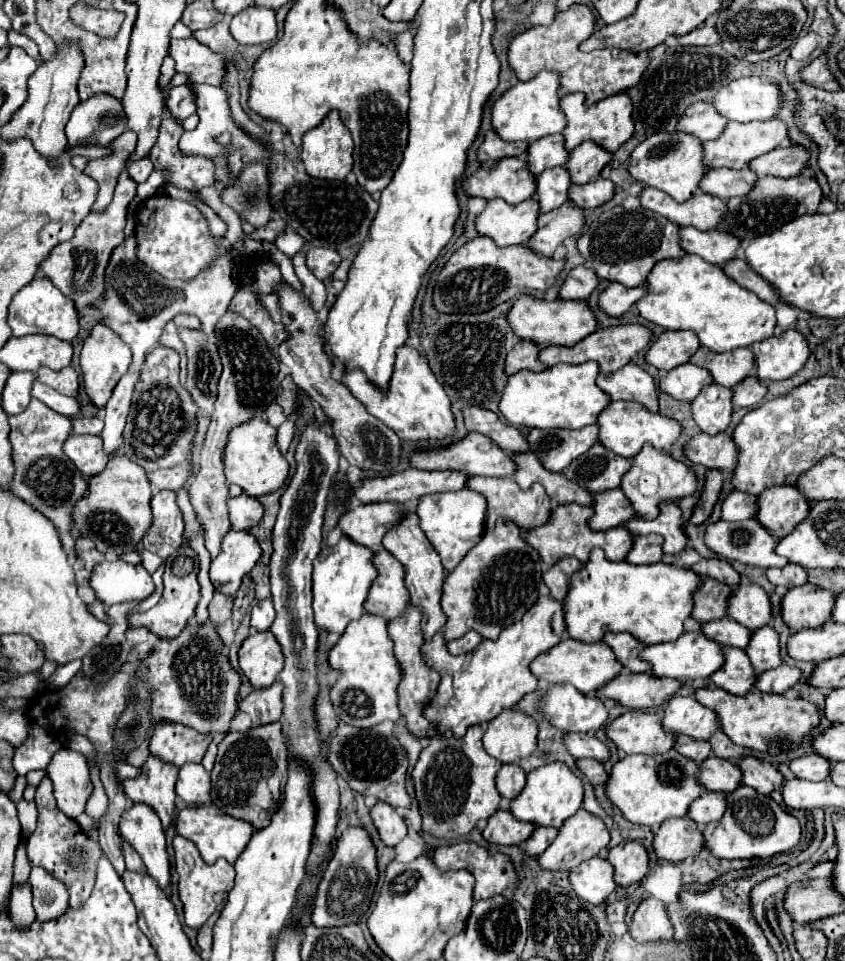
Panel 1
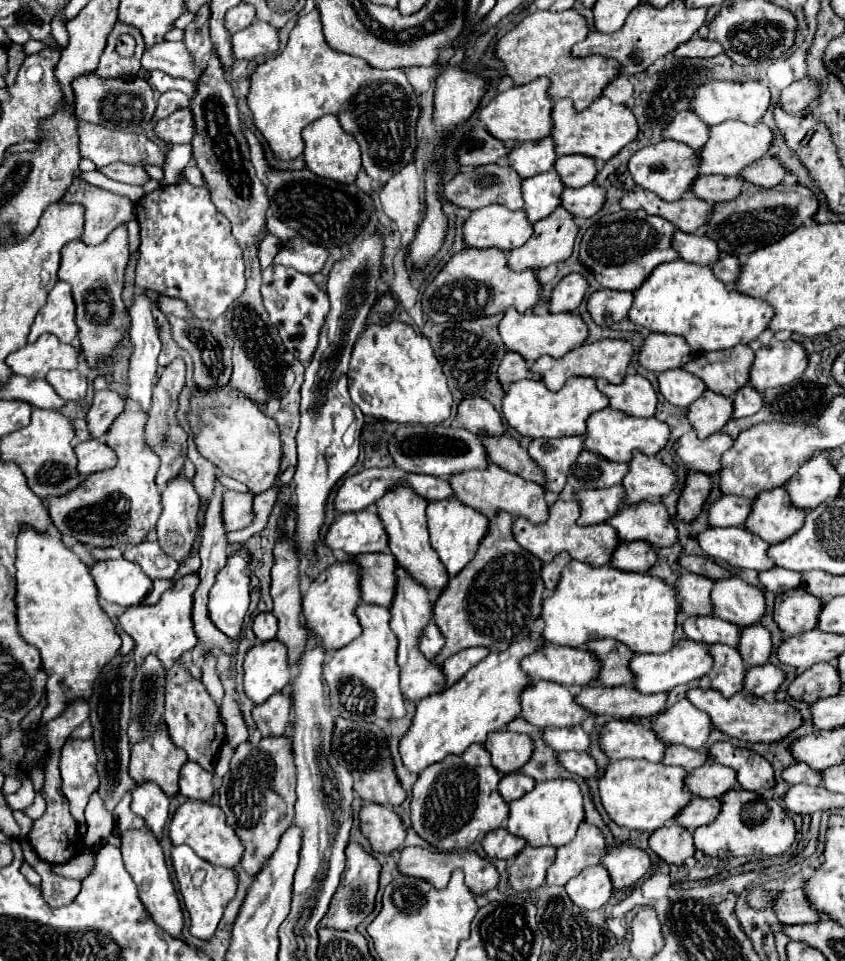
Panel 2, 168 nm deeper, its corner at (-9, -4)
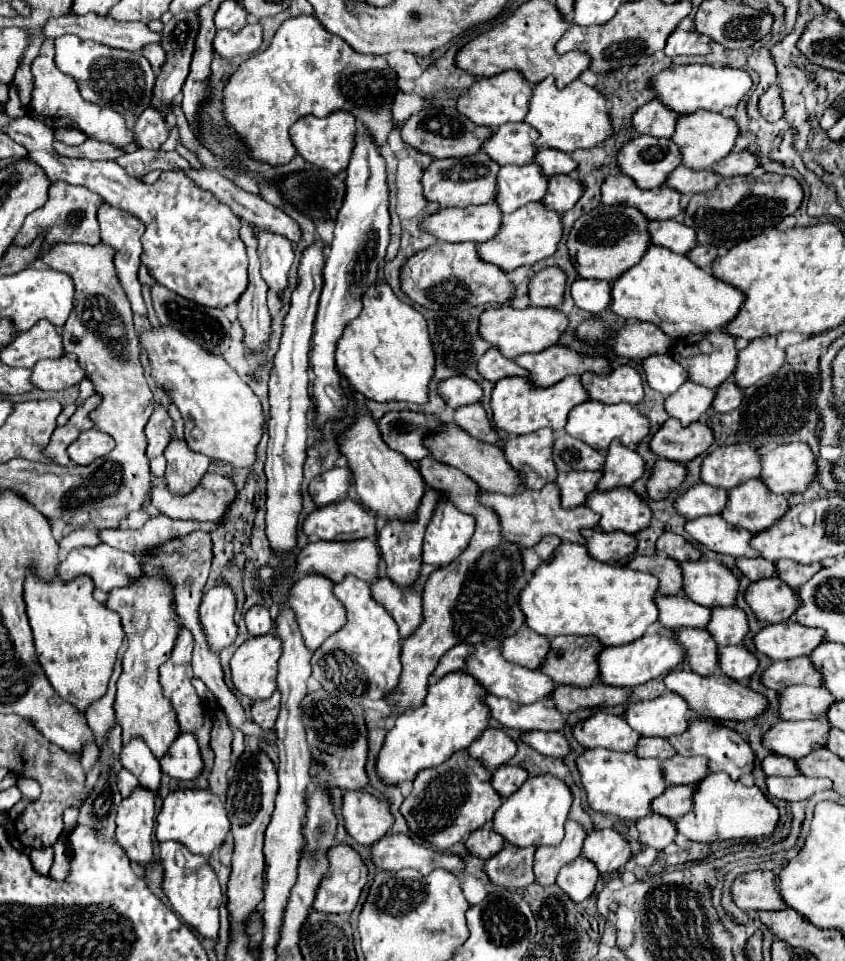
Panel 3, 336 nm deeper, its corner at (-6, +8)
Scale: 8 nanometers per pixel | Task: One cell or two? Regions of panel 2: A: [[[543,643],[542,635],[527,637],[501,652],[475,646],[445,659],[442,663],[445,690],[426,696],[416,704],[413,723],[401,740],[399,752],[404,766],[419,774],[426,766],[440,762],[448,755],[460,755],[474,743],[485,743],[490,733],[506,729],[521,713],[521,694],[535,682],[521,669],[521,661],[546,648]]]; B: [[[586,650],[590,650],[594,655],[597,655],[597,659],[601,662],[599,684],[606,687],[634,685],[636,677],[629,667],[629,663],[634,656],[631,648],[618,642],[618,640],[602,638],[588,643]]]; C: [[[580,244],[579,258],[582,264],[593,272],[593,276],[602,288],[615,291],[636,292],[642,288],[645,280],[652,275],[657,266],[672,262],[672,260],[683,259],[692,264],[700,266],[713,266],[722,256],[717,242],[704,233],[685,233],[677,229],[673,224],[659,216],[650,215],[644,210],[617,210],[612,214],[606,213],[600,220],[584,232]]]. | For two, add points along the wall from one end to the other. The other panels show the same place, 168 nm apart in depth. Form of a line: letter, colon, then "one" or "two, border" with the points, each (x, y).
A: two, border (490, 653), (468, 670), (446, 687)
B: one
C: two, border (677, 229), (672, 237), (672, 246), (681, 258)

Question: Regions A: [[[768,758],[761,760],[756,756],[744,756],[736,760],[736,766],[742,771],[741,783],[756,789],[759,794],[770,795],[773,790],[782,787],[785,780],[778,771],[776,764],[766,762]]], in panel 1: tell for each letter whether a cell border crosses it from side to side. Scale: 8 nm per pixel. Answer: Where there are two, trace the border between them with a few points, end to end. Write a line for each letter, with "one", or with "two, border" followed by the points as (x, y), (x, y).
A: one

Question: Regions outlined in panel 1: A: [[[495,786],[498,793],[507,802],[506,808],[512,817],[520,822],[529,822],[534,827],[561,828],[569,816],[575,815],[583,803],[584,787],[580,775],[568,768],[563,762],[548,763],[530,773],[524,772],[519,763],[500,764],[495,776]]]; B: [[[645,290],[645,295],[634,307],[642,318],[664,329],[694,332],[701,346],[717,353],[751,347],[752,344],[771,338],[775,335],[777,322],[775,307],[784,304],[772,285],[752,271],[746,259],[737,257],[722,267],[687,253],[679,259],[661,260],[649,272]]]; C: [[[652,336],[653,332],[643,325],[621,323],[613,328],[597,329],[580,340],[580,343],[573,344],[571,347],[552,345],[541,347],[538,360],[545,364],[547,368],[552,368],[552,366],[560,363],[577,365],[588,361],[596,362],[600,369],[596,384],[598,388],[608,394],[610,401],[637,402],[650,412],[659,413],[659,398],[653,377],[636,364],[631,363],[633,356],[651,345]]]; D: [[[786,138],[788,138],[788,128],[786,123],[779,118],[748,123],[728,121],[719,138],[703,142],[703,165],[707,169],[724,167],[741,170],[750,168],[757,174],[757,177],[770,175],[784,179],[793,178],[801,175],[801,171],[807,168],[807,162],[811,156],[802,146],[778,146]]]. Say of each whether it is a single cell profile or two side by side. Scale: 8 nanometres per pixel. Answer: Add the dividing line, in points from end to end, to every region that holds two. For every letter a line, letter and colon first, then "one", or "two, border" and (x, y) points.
A: two, border (527, 773), (525, 775), (525, 784), (519, 793), (507, 802)
B: two, border (721, 267), (739, 285), (753, 291), (774, 307)
C: two, border (630, 363), (626, 363), (610, 373), (600, 374)
D: two, border (778, 146), (758, 155), (747, 167)

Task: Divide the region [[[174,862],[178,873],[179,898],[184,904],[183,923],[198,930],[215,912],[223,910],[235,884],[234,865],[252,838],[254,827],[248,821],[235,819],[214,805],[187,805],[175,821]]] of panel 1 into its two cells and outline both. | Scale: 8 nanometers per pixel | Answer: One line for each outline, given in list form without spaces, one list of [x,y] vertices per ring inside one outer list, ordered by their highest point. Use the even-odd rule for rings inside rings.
[[[187,805],[178,812],[175,822],[177,835],[193,842],[200,851],[202,860],[210,865],[215,864],[219,859],[235,864],[255,833],[254,827],[248,821],[228,816],[214,805]]]
[[[179,835],[174,836],[172,846],[174,846],[174,862],[178,873],[179,898],[184,904],[183,923],[188,928],[198,930],[215,912],[223,910],[229,896],[230,890],[235,884],[236,872],[233,864],[229,864],[225,859],[219,859],[215,864],[207,864],[202,860],[200,851],[196,845]]]

